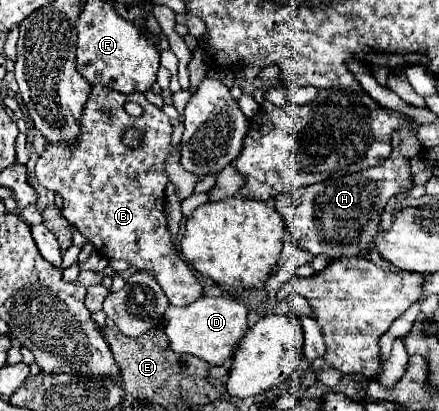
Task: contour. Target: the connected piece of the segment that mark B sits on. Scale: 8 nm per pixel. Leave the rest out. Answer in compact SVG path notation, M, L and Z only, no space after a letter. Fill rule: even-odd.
M93 85L81 115L81 143L77 147L47 145L35 165L35 175L45 189L51 189L63 195L61 213L71 225L77 227L77 231L83 237L87 237L87 241L93 243L97 253L101 253L107 259L123 259L137 271L155 273L155 279L165 291L171 305L189 305L197 297L201 297L201 281L171 245L171 233L167 229L167 217L165 217L165 187L169 179L165 177L163 161L165 161L165 155L169 153L171 131L173 127L169 117L161 113L159 107L151 105L143 93L123 95L109 87ZM127 101L139 103L143 107L143 115L139 117L127 115L123 109ZM127 129L137 129L143 133L141 147L133 149L123 143L123 135Z

